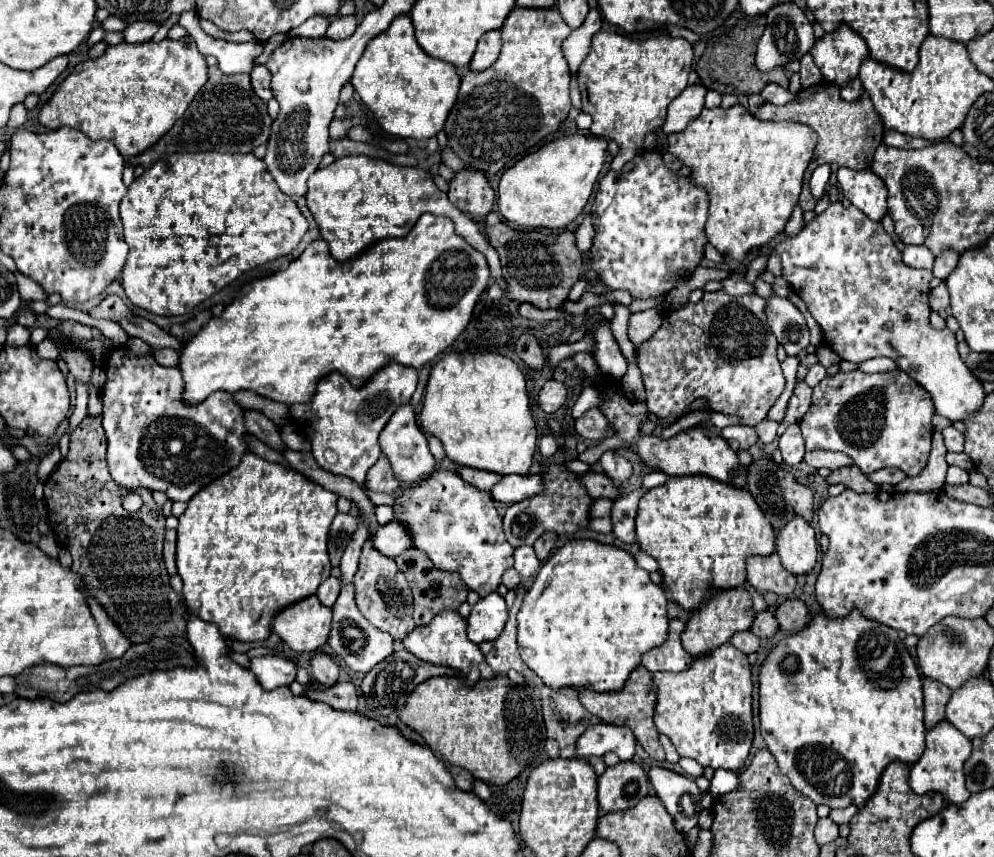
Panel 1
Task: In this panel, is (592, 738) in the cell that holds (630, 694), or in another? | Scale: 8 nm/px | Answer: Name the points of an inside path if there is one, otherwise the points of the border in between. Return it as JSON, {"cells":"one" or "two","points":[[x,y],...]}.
{"cells":"two","points":[[600,722],[629,727],[635,734],[638,747]]}

